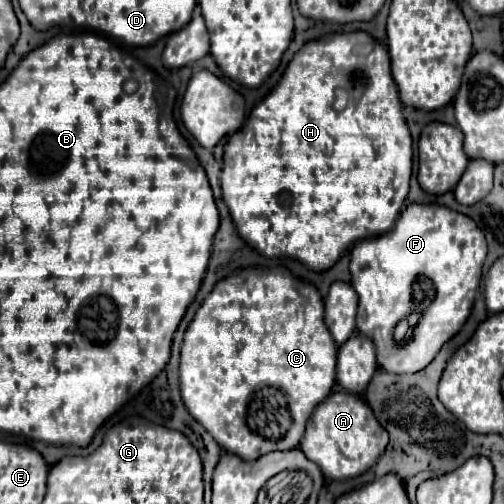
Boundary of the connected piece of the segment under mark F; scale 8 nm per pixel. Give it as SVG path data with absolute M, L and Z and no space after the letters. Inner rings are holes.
M411 203L401 213L393 231L355 243L349 269L351 285L359 295L357 329L373 341L381 369L393 374L417 373L433 361L443 343L447 343L467 321L485 257L487 243L473 219L443 205ZM417 279L431 281L435 299L421 313L409 343L397 346L393 331L405 315L413 313L411 293Z

